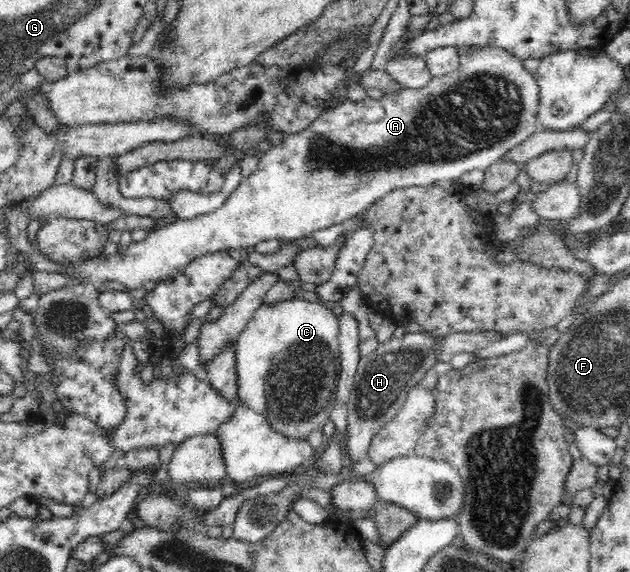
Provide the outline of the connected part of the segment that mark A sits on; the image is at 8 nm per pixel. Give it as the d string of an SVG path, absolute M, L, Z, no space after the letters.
M495 46L472 48L467 54L460 55L460 65L458 65L456 71L440 77L433 77L432 81L426 87L420 89L403 87L398 91L394 91L394 93L384 94L379 99L372 99L366 96L365 99L354 101L347 97L333 108L327 108L318 119L312 121L312 125L308 129L302 129L298 133L290 133L290 135L284 136L280 144L274 145L268 151L260 153L256 170L241 180L236 189L230 193L228 199L216 211L194 217L194 219L177 220L176 223L163 226L161 229L150 232L144 241L140 241L139 243L133 243L132 241L124 252L120 250L109 259L106 259L101 254L94 258L67 262L60 265L67 266L72 264L77 271L68 275L80 278L80 280L83 280L82 284L89 283L92 285L90 283L91 280L100 280L105 283L106 281L119 281L126 288L136 290L137 288L142 288L143 284L147 283L147 281L158 282L174 277L174 275L184 270L192 261L210 253L219 253L220 251L227 251L229 249L240 251L241 248L248 248L251 245L256 246L268 240L308 240L315 231L326 229L335 224L341 224L348 219L352 219L355 215L362 214L372 204L386 197L386 195L395 189L402 189L404 187L428 187L432 183L438 183L438 181L458 181L459 176L464 175L466 171L474 171L474 169L485 171L489 165L496 163L496 160L502 159L504 153L512 151L516 145L520 145L528 137L532 137L536 133L536 130L542 128L538 123L538 109L540 109L540 88L538 88L538 82L534 78L534 74L526 70L521 59L514 57L509 51L496 48Z

